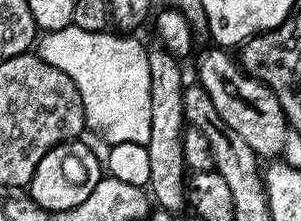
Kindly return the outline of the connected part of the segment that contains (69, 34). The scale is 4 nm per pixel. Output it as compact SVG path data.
M72 24L54 33L45 33L39 41L39 56L71 77L82 95L86 126L93 128L109 147L119 143L145 145L151 139L151 67L147 67L146 46L141 46L133 37L136 36L118 35L113 31L79 31L79 27Z

